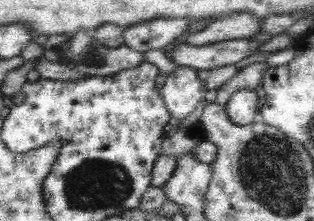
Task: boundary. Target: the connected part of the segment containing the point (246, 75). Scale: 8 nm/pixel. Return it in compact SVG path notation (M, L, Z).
M266 61L254 62L242 68L237 68L236 74L217 90L218 94L216 101L224 107L226 100L230 98L231 94L234 94L235 90L256 90L258 84L260 84L260 81L262 80L264 72L269 68L270 64Z

